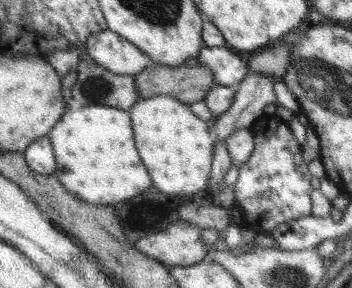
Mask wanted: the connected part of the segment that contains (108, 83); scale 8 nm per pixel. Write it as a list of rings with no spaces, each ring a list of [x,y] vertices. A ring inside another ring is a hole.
[[[84,54],[79,58],[79,66],[76,71],[78,72],[77,80],[71,90],[73,106],[105,105],[128,110],[136,102],[141,101],[134,75],[112,73]]]

